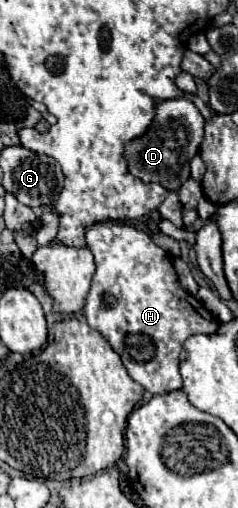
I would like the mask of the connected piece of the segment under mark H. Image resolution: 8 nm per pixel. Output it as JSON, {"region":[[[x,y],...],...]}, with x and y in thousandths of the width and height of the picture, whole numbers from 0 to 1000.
{"region":[[[416,437],[366,453],[366,484],[391,496],[408,524],[366,598],[349,606],[366,638],[433,657],[433,665],[508,701],[508,713],[534,724],[542,740],[618,772],[693,776],[718,768],[752,768],[769,756],[752,736],[752,693],[769,669],[786,669],[786,661],[803,657],[887,657],[903,654],[920,634],[836,591],[819,591],[761,567],[710,500],[668,488],[618,457],[576,453],[550,441]]]}

